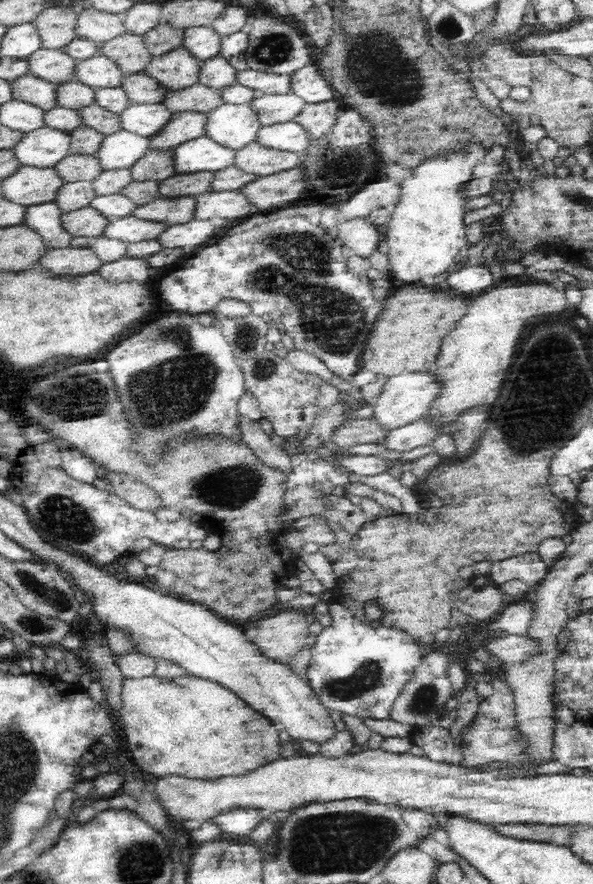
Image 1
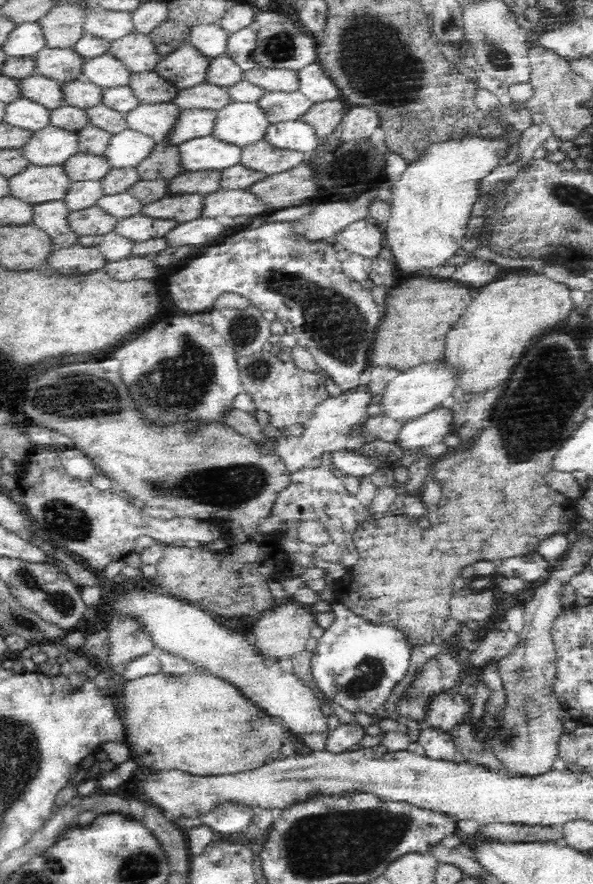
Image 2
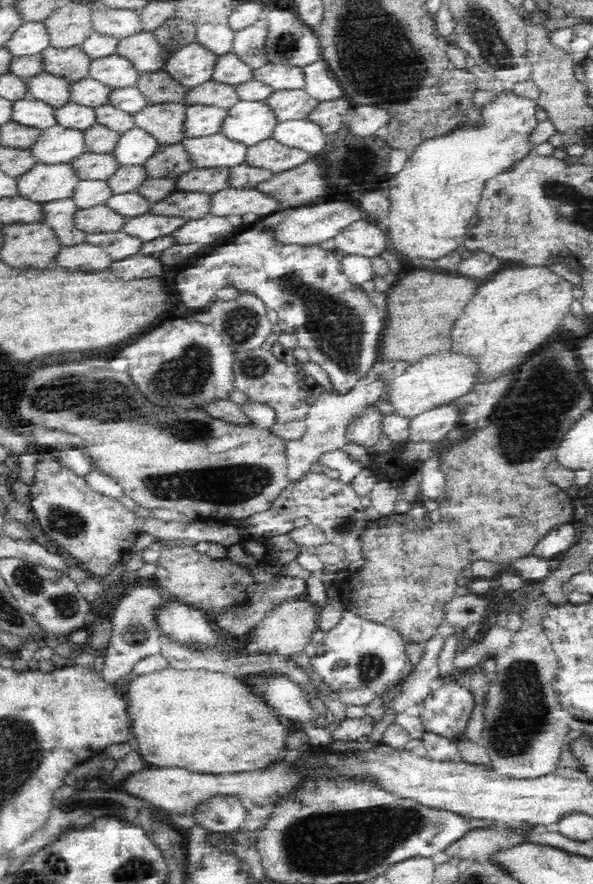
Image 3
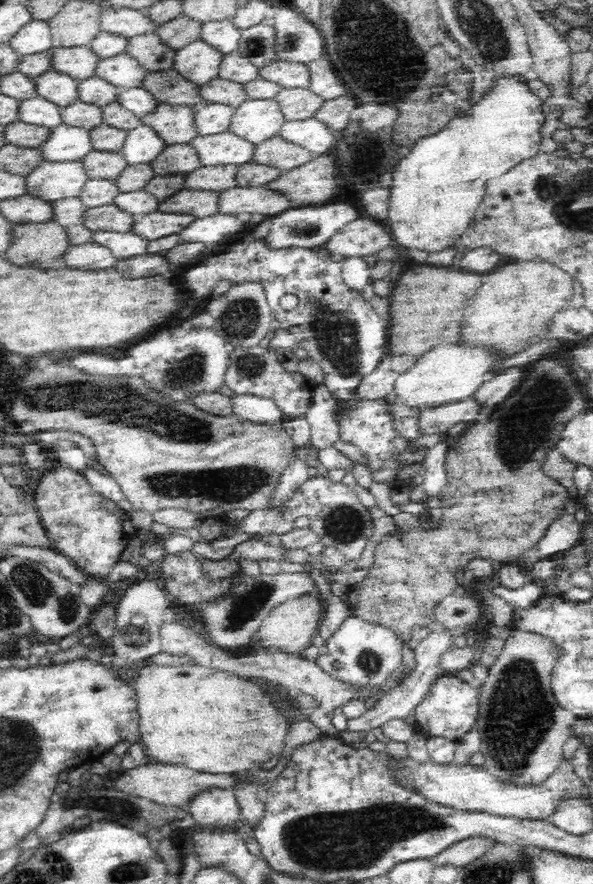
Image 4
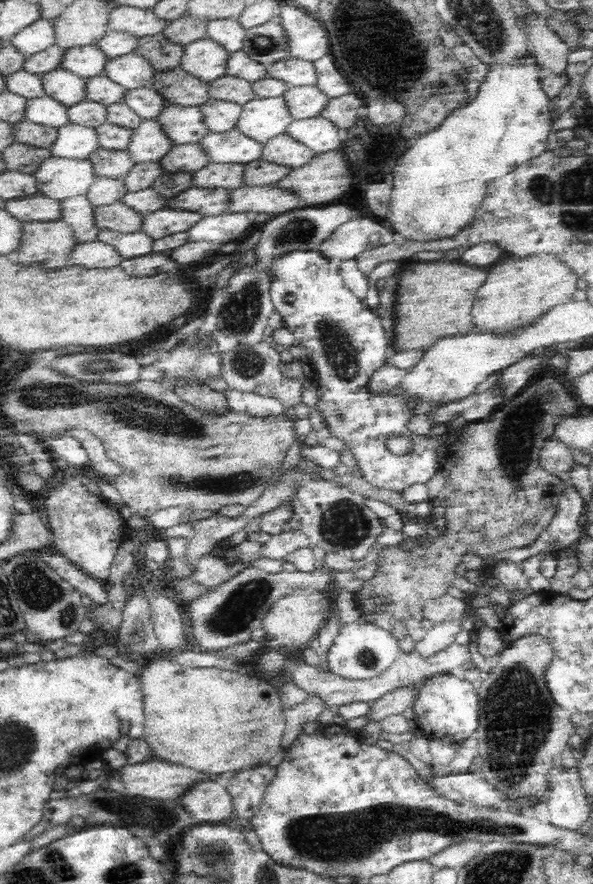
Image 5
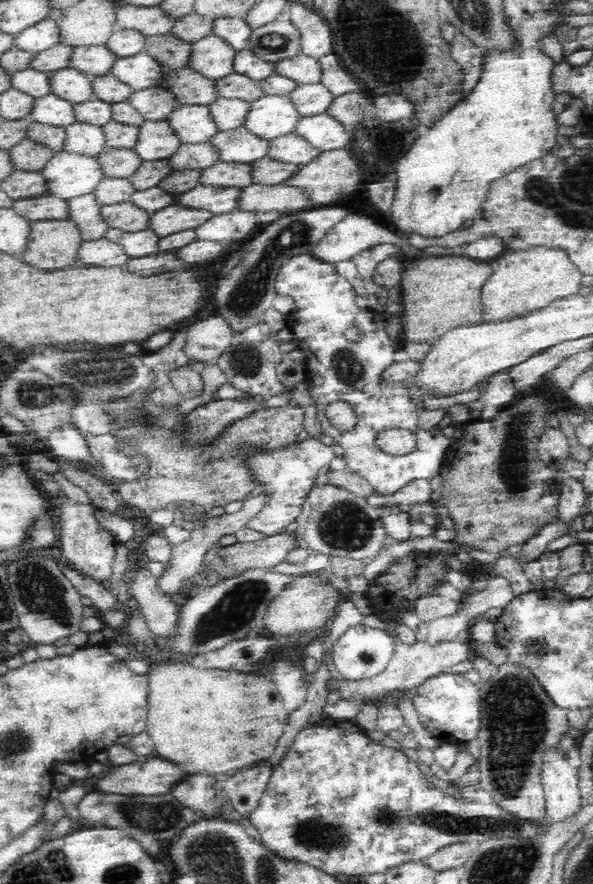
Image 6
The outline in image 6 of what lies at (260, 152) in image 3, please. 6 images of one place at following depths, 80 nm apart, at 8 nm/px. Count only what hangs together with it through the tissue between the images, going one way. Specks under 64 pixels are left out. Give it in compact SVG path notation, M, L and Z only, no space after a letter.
M296 133L270 142L270 150L268 150L268 155L274 160L302 166L312 162L317 156L320 156L320 153L321 150L318 147L314 147L304 136Z

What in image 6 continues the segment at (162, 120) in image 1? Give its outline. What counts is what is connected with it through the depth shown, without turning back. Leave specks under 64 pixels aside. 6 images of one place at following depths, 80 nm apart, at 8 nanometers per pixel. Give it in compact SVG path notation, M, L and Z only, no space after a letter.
M182 105L176 107L166 119L183 144L209 142L219 132L209 106Z

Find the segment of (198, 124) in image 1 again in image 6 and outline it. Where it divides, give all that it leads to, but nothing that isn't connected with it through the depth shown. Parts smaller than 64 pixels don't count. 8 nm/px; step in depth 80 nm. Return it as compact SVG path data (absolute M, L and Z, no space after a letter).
M218 97L209 104L219 131L230 131L243 126L250 112L251 102L237 98Z

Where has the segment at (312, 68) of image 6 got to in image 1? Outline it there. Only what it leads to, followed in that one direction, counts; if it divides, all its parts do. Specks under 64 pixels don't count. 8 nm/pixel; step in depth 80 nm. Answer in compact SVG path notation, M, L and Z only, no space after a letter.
M249 69L239 72L236 82L257 90L259 94L292 93L292 77L291 74L286 73L260 72Z

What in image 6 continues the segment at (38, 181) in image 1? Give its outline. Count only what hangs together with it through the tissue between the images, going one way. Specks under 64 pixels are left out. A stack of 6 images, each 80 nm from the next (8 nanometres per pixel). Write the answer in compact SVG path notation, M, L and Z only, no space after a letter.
M58 152L41 170L47 180L47 194L67 201L93 193L106 177L104 165L97 156L83 156L73 152Z

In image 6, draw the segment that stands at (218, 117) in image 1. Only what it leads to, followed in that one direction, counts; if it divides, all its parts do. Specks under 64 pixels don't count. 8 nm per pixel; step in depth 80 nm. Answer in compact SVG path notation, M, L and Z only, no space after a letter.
M264 95L250 104L246 126L253 134L270 142L295 133L302 115L290 96Z

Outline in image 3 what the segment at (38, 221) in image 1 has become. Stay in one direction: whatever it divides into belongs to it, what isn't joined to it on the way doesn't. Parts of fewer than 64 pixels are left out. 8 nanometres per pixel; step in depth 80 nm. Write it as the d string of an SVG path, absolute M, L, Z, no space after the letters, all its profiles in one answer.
M72 197L44 203L44 220L54 227L63 245L77 245L84 243L86 233L76 227L74 216L81 208L76 205Z

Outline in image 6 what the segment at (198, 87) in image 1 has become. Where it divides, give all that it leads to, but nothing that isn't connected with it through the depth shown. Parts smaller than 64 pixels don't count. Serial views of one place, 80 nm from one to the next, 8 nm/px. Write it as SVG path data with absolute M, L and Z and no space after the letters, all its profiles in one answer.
M238 72L216 80L216 89L220 97L237 98L251 103L265 95L258 81L250 78L250 75Z

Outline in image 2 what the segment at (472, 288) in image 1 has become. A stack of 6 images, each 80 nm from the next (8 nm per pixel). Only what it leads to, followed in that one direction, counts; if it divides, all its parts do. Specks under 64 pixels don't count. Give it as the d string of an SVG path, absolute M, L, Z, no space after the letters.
M476 257L476 260L468 260L466 264L457 266L456 272L452 274L452 280L460 283L466 283L474 290L482 285L495 280L501 274L501 267L492 260L482 260Z

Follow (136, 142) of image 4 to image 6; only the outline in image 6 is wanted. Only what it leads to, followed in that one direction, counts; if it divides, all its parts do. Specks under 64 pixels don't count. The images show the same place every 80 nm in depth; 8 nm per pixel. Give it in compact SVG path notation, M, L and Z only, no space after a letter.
M168 120L145 121L140 128L140 139L135 149L142 160L168 159L183 144Z

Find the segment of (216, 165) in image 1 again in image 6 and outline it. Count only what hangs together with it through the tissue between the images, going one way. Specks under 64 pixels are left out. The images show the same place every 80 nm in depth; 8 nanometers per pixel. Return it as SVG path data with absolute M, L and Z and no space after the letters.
M244 125L235 130L219 131L210 142L218 147L222 162L252 163L268 156L270 150L270 141L253 134Z

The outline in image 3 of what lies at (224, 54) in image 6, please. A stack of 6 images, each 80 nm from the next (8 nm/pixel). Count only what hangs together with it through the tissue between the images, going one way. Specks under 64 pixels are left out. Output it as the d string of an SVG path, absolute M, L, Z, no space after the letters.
M190 43L172 54L163 71L191 89L212 80L218 58L206 45Z

